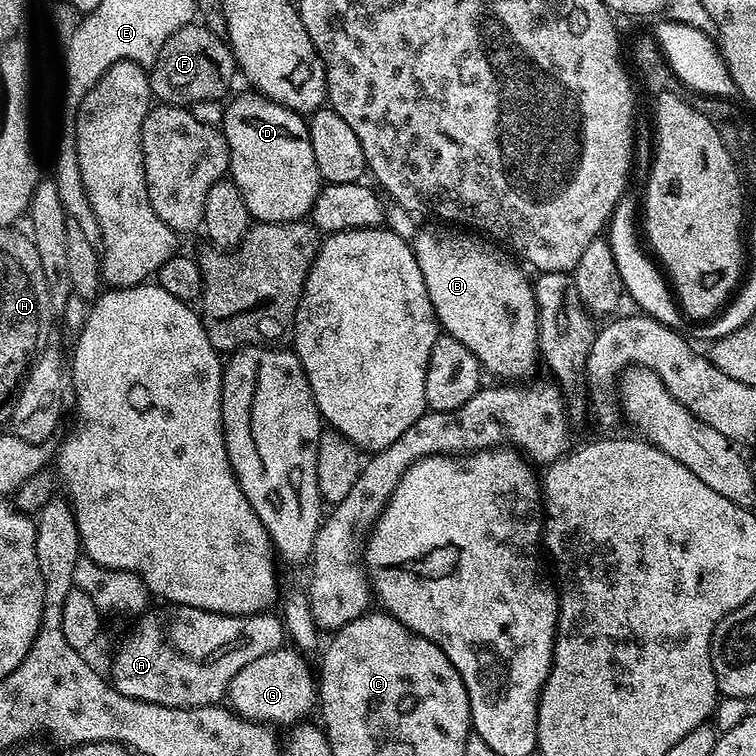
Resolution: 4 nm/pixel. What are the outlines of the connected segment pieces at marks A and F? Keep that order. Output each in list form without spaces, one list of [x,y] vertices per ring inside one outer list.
[[[164,606],[161,612],[152,611],[145,611],[137,619],[141,620],[133,626],[132,633],[125,638],[124,645],[117,650],[116,657],[112,660],[112,676],[110,675],[111,683],[119,692],[135,700],[145,700],[151,704],[161,704],[162,706],[170,706],[171,708],[201,708],[207,704],[220,704],[228,695],[228,687],[234,678],[234,674],[238,674],[238,670],[242,670],[242,666],[254,662],[254,658],[262,658],[262,654],[270,654],[274,650],[278,650],[286,640],[286,633],[279,615],[227,616],[221,612],[211,612],[210,610],[202,610],[201,608],[186,608],[183,606]]]
[[[193,22],[163,43],[158,58],[150,66],[148,84],[153,99],[172,107],[191,107],[194,102],[223,99],[237,73],[236,60],[227,41],[210,28]]]

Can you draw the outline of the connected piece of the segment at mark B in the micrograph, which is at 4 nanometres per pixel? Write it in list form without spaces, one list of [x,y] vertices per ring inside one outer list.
[[[421,227],[410,243],[441,329],[458,338],[487,375],[500,382],[523,381],[538,368],[540,351],[533,281],[499,243],[468,230],[436,227]]]

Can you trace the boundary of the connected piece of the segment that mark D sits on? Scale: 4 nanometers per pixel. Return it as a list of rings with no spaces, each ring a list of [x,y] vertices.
[[[255,90],[247,91],[224,104],[227,175],[237,184],[253,221],[291,224],[293,220],[303,220],[311,213],[322,187],[307,119]]]

